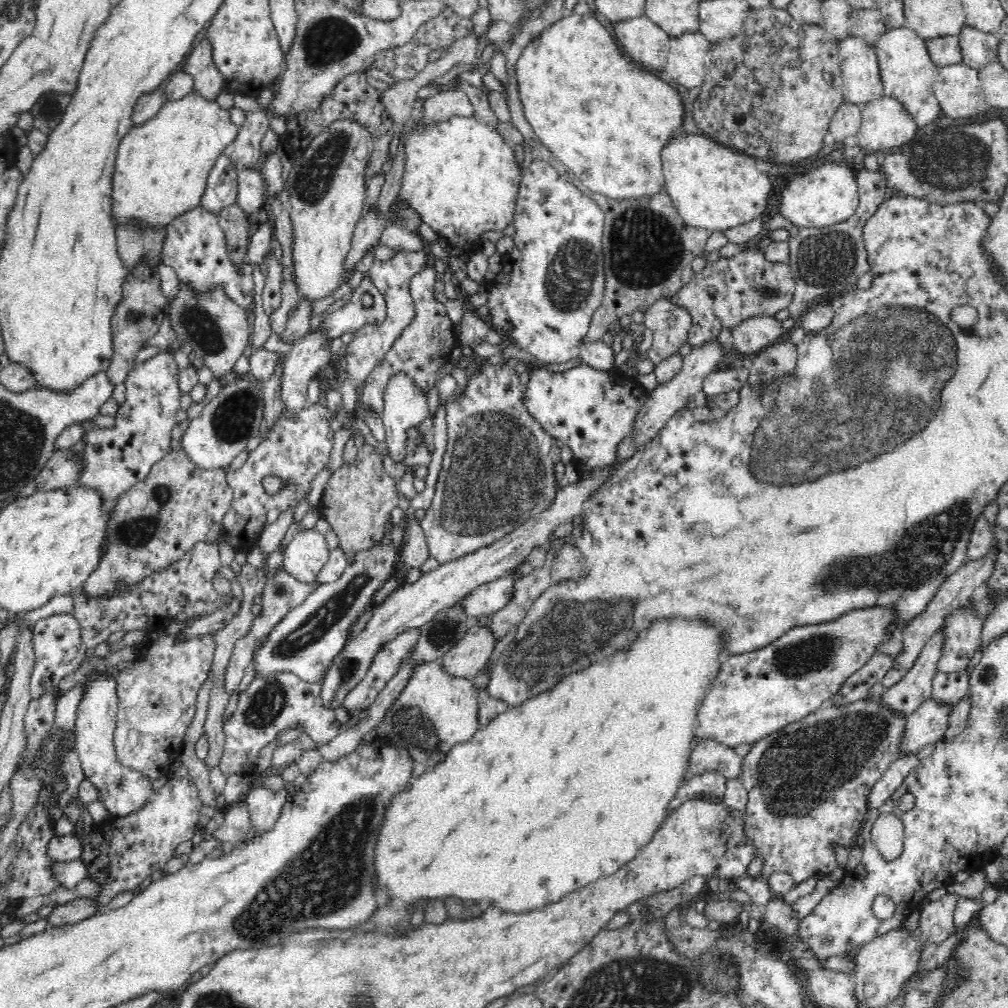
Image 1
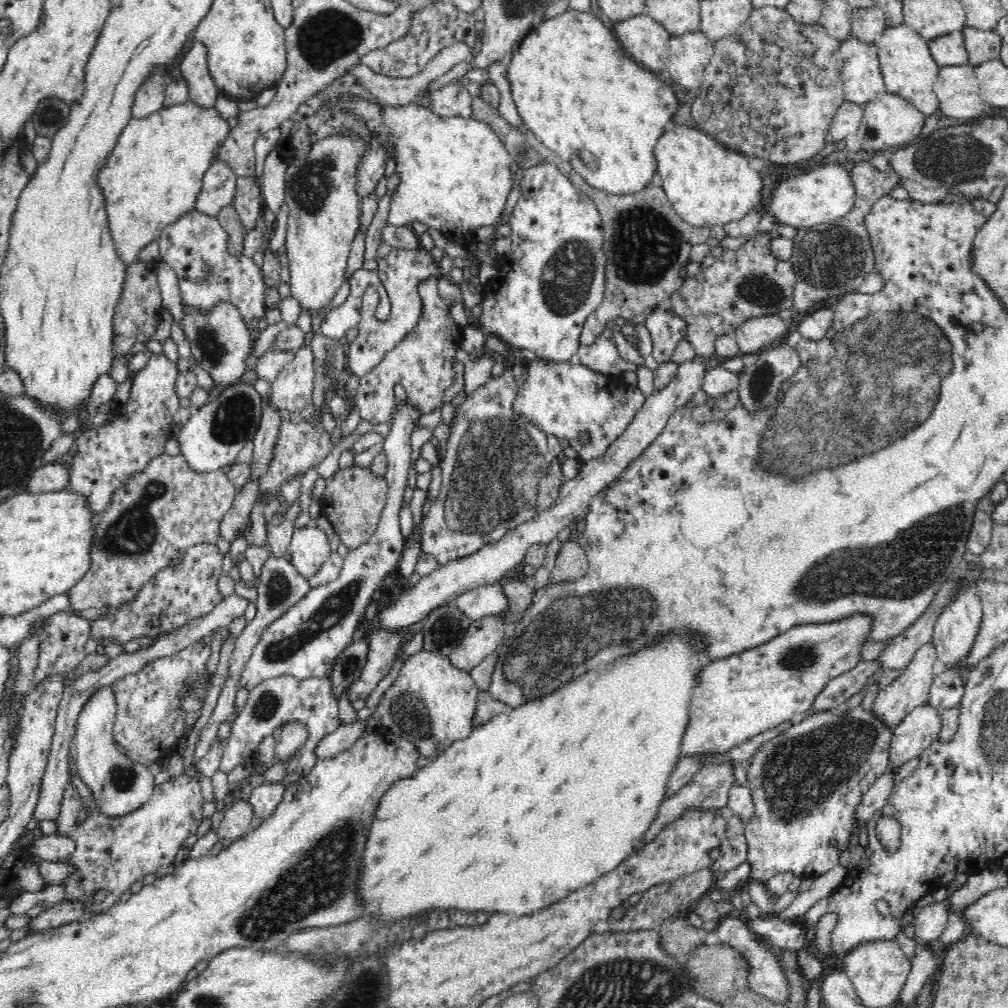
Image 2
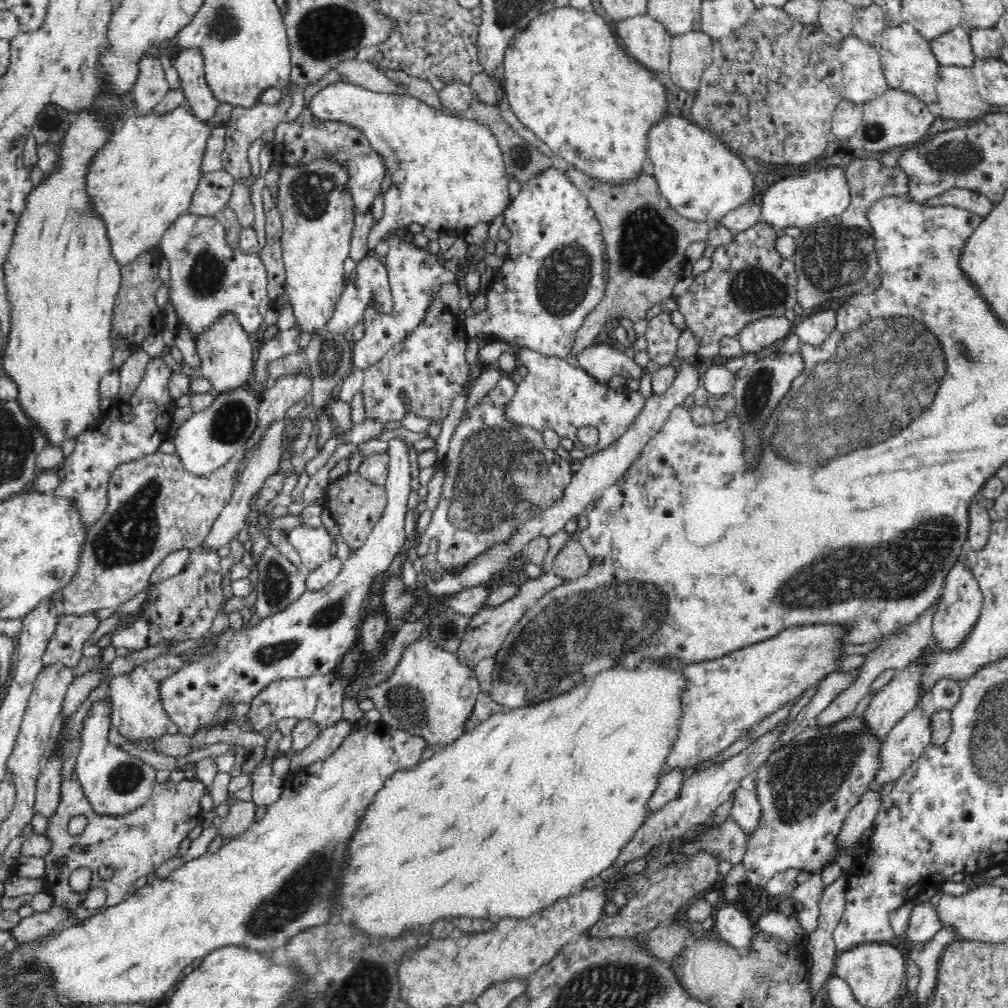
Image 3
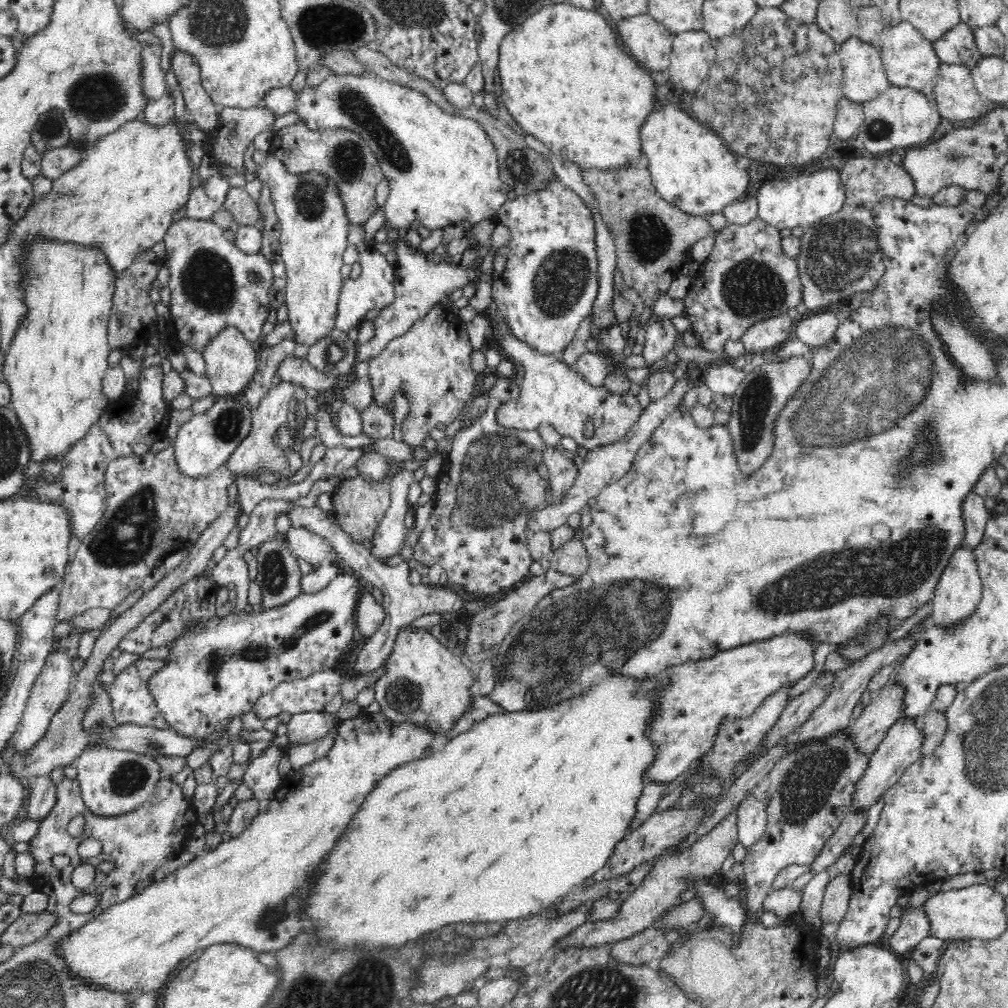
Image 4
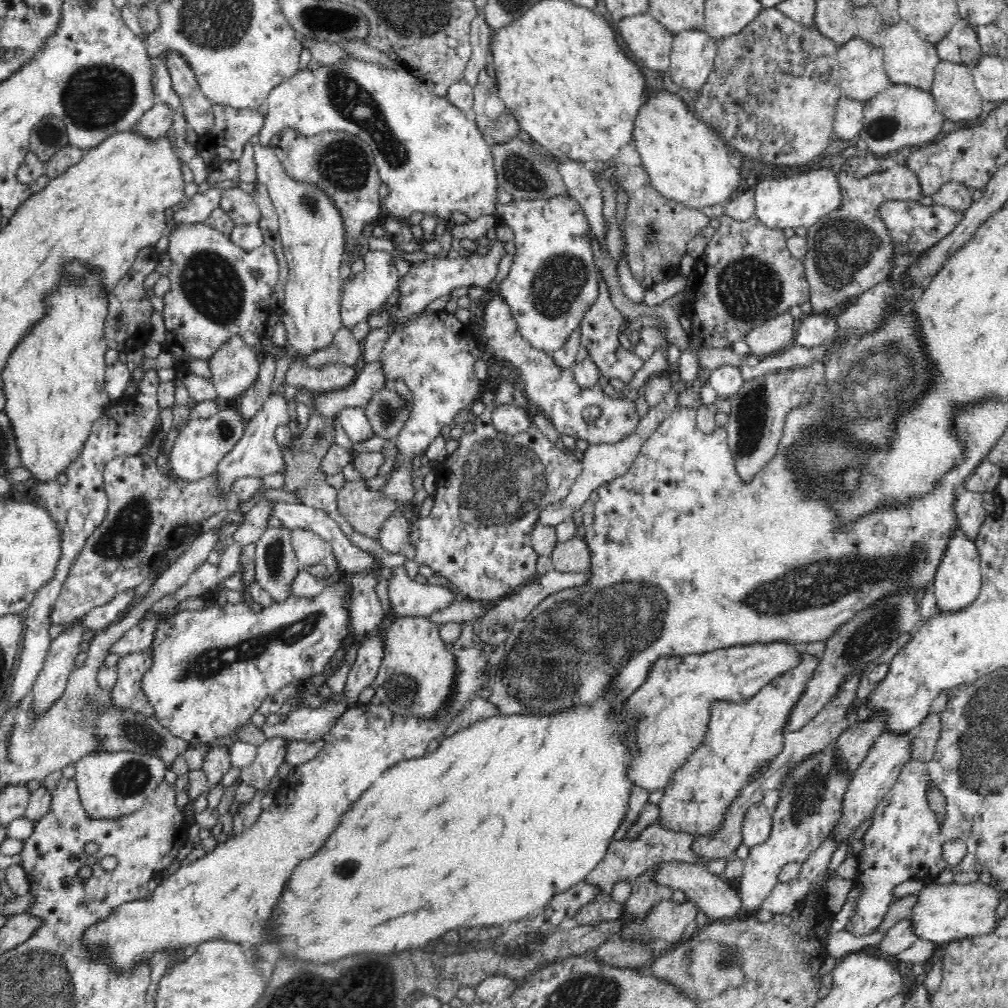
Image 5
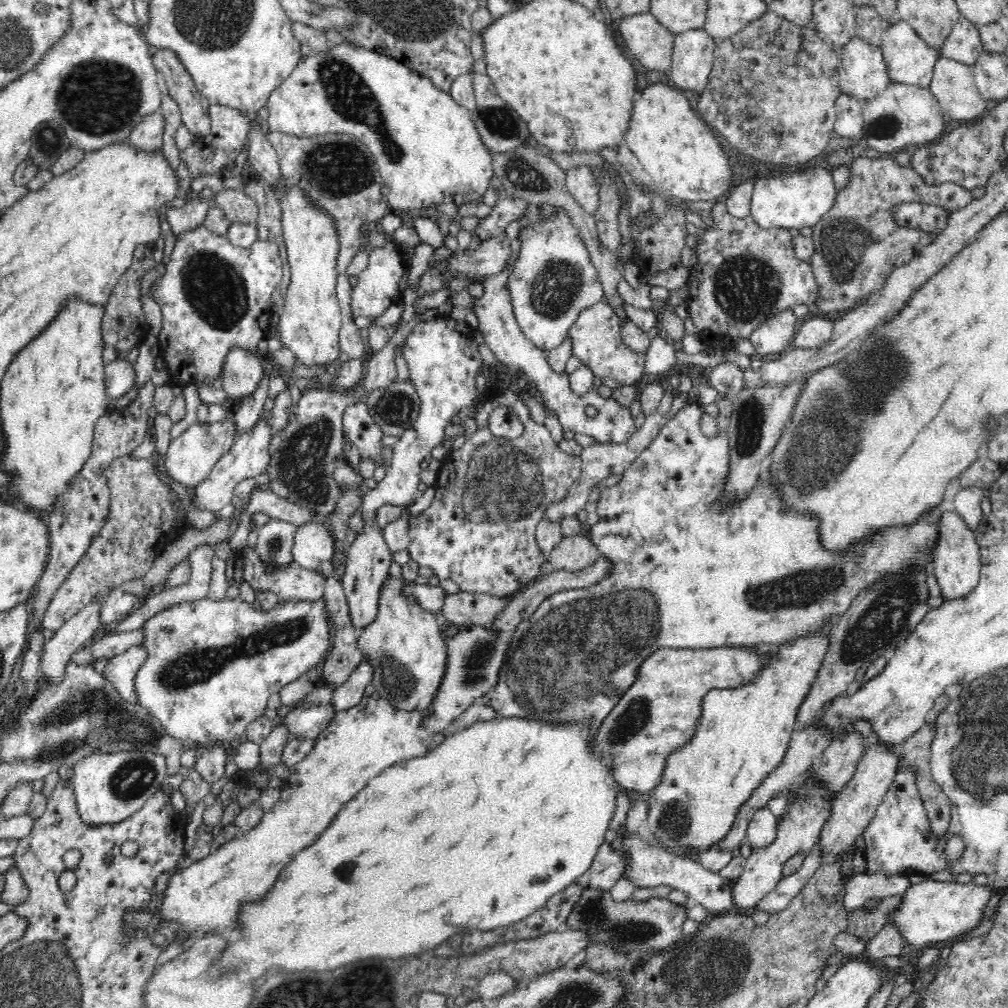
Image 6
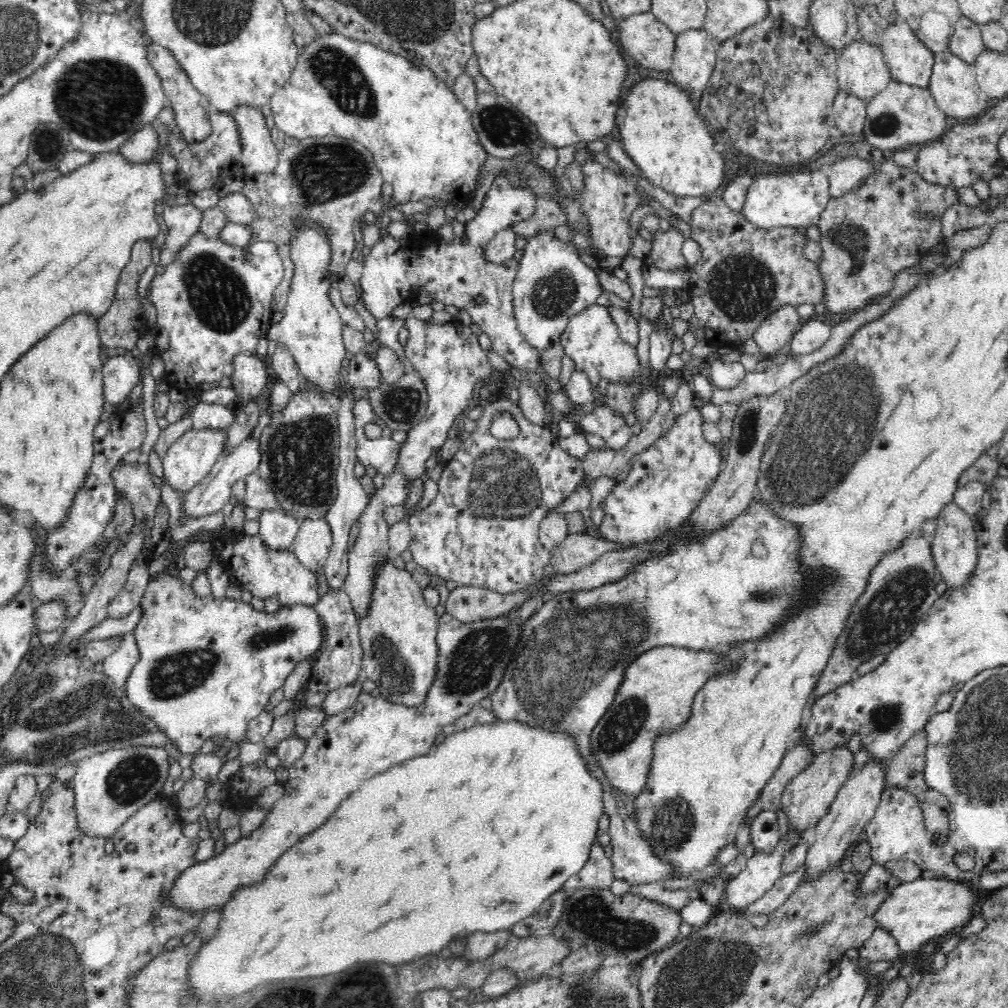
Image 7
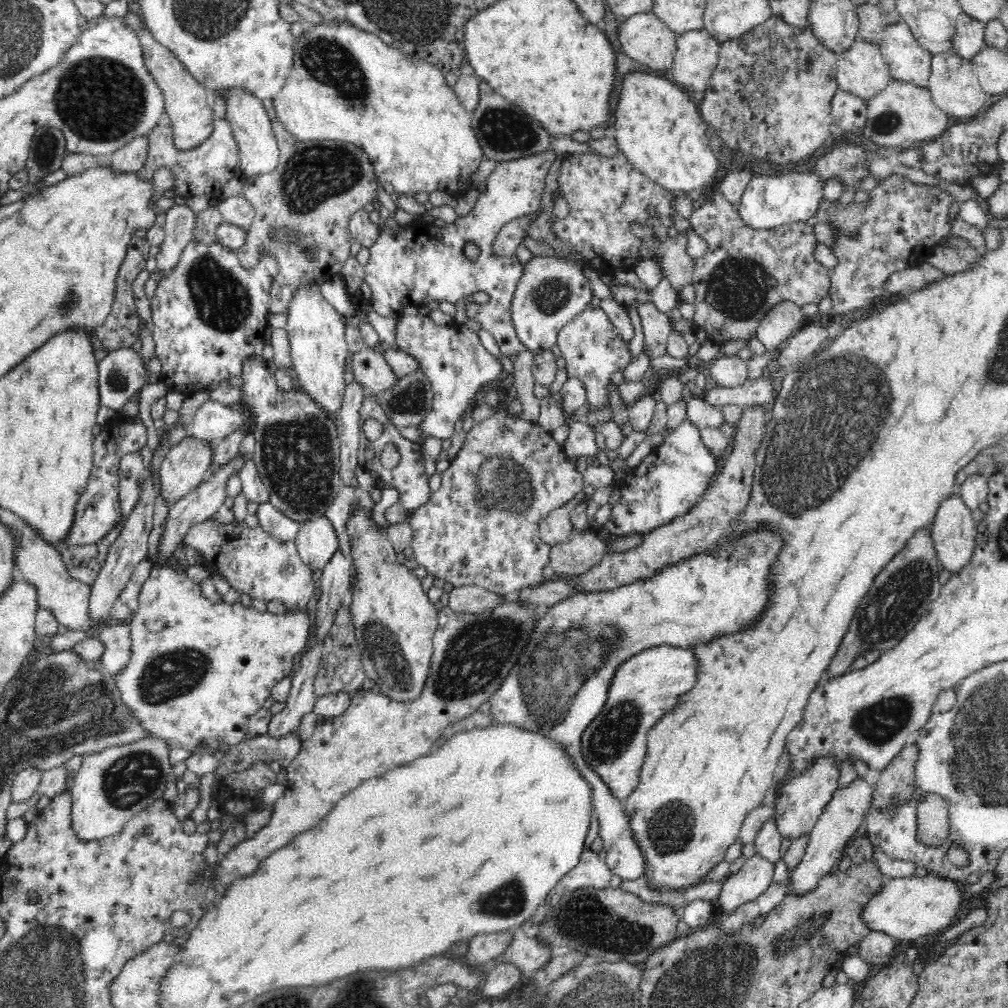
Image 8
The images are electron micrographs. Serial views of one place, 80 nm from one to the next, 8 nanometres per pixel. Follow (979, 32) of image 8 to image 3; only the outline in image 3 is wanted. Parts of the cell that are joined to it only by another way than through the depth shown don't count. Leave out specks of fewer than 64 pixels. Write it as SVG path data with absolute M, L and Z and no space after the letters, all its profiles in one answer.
M964 24L933 38L930 46L941 66L972 67L977 59L970 42L969 28Z

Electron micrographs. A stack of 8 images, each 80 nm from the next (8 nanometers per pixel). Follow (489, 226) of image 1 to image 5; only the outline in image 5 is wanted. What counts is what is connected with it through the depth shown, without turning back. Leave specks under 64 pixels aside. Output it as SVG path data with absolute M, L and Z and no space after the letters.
M351 53L336 64L317 66L311 63L282 85L276 86L267 98L267 105L263 130L255 138L261 144L268 146L274 134L287 129L304 137L335 131L364 140L372 149L382 182L390 190L383 202L385 216L408 223L410 215L421 213L423 219L420 224L425 239L432 238L436 225L456 212L472 221L483 215L495 214L498 201L496 190L499 186L491 155L492 145L480 133L470 113L451 104L447 97L432 92L427 84L410 75L404 66L390 68L386 64L364 62Z

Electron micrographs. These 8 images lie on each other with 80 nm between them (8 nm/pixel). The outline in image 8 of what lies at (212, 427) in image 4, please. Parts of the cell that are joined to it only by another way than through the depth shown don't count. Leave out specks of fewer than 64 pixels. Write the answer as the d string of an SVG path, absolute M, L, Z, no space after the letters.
M191 435L172 446L162 460L158 476L160 498L171 504L194 490L207 477L213 450Z

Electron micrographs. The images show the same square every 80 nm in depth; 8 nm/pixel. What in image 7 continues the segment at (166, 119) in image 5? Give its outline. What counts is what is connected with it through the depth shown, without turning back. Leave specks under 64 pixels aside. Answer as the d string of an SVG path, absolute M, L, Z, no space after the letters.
M149 125L133 135L117 151L128 164L146 164L158 148L158 135L154 125Z

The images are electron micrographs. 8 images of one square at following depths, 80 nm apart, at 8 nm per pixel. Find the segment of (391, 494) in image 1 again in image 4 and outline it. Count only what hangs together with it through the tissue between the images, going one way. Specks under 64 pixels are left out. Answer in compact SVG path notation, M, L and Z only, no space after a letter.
M360 475L355 478L342 479L340 485L332 492L334 497L335 518L340 527L358 543L370 539L383 518L387 508L391 505L389 487L382 482L370 482Z

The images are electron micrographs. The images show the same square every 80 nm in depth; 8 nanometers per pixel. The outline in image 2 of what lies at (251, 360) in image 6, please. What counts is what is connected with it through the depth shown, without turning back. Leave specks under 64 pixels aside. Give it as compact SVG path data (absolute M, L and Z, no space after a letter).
M222 302L222 304L214 306L210 310L210 314L200 314L184 308L184 318L182 318L180 326L190 342L191 356L198 360L198 368L208 373L219 389L226 389L230 385L242 382L244 374L248 372L246 360L251 356L253 341L250 339L240 311L236 307Z

